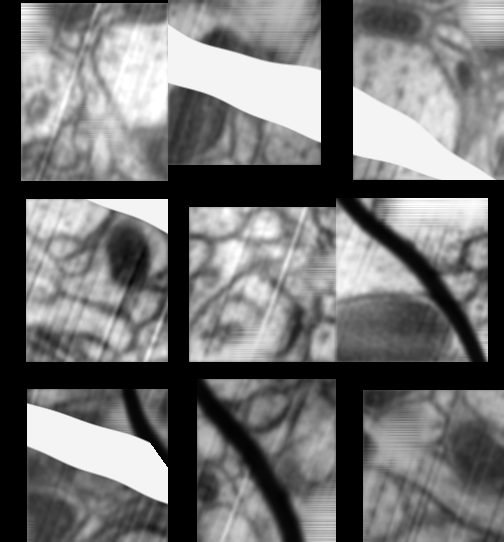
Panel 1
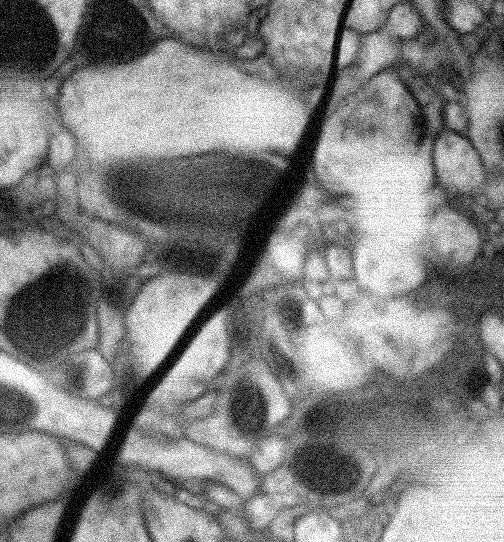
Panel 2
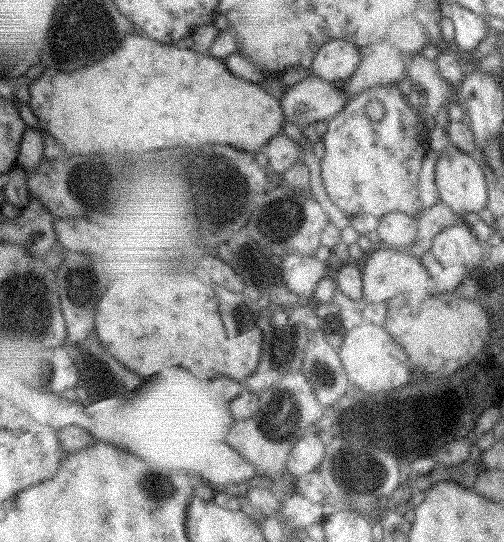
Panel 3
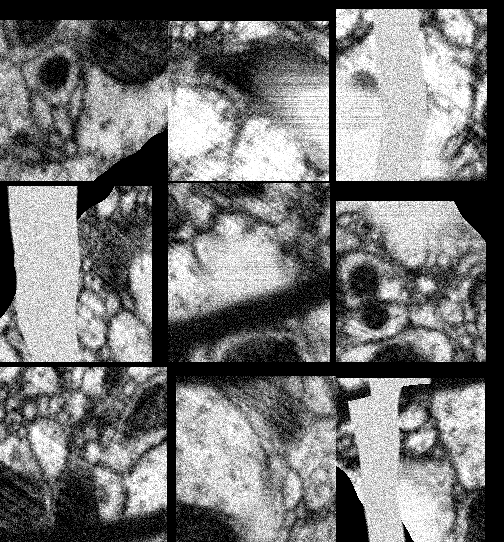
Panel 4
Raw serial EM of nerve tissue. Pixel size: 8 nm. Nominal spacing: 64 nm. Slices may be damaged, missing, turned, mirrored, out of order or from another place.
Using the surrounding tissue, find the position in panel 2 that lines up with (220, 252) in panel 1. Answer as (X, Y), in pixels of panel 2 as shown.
(364, 47)

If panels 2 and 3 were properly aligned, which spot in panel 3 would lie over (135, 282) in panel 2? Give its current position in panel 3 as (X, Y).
(100, 280)

